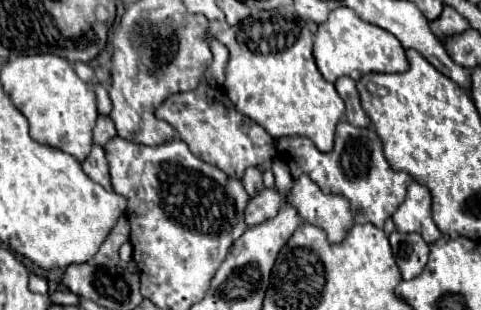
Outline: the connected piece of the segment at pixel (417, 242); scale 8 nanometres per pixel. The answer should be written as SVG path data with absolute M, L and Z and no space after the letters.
M393 231L389 235L389 243L403 279L417 277L425 269L429 259L429 245L419 233Z

